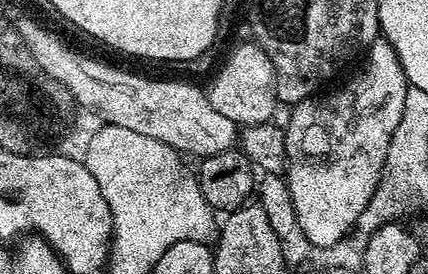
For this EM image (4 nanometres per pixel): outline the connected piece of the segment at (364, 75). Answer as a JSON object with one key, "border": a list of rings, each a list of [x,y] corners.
{"border":[[[380,38],[373,41],[365,53],[362,64],[363,69],[348,84],[341,85],[336,92],[324,91],[294,105],[285,129],[285,179],[289,186],[289,194],[293,197],[293,210],[297,210],[299,232],[307,235],[308,242],[318,249],[333,246],[339,240],[345,239],[354,229],[361,212],[369,206],[370,199],[373,198],[383,176],[390,138],[397,130],[402,114],[407,108],[407,75],[388,40]]]}

